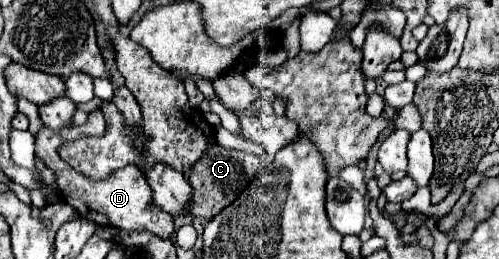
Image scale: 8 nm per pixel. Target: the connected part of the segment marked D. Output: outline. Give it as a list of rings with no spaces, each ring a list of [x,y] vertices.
[[[94,110],[90,114],[90,118],[84,126],[76,126],[74,130],[73,127],[65,128],[58,134],[58,132],[52,132],[48,126],[42,126],[38,130],[38,134],[34,136],[36,138],[36,156],[44,162],[46,168],[50,168],[54,172],[58,192],[62,194],[62,198],[68,204],[72,204],[72,208],[76,208],[76,212],[82,218],[92,220],[92,222],[102,224],[102,226],[108,224],[108,226],[118,226],[118,228],[124,228],[124,230],[148,230],[148,232],[154,232],[162,238],[168,238],[174,230],[172,216],[152,202],[154,192],[148,186],[144,172],[136,164],[128,164],[126,168],[112,172],[108,178],[96,180],[96,178],[90,178],[82,172],[76,172],[68,162],[64,162],[60,158],[60,154],[58,154],[60,144],[66,144],[66,142],[77,138],[84,138],[84,136],[100,138],[100,136],[104,136],[104,132],[106,132],[106,118],[98,110]]]

